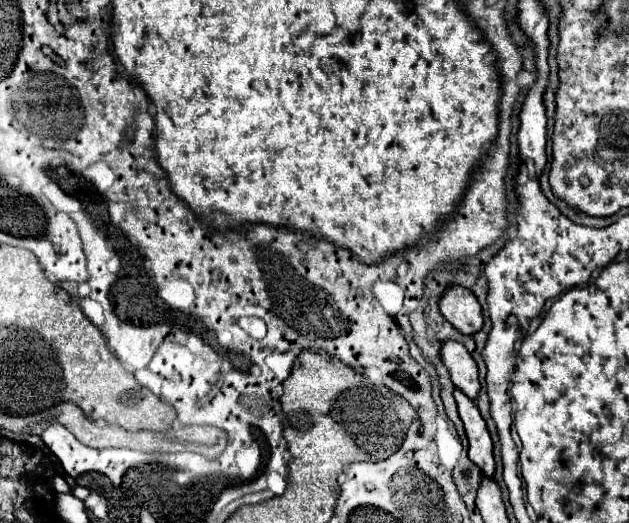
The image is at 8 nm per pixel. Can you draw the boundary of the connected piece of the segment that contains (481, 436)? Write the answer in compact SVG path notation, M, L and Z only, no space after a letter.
M454 390L454 398L458 404L460 420L464 422L466 436L468 436L468 456L470 460L482 470L486 478L494 478L494 454L492 454L492 440L486 428L486 422L482 420L476 404L470 398L464 398L460 390Z

